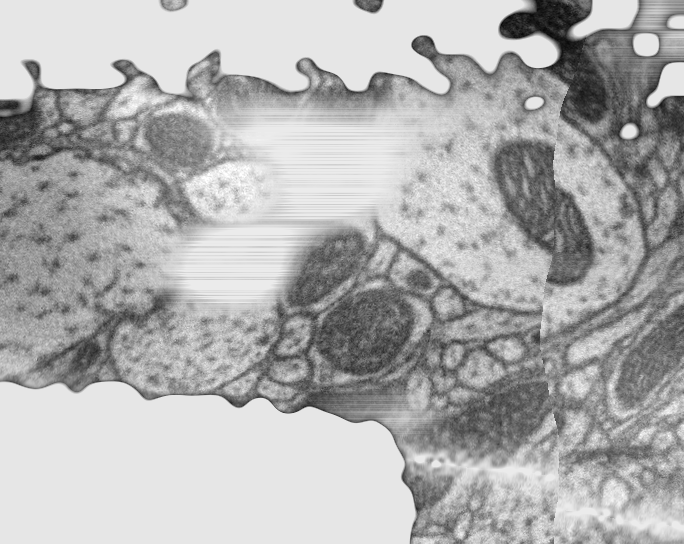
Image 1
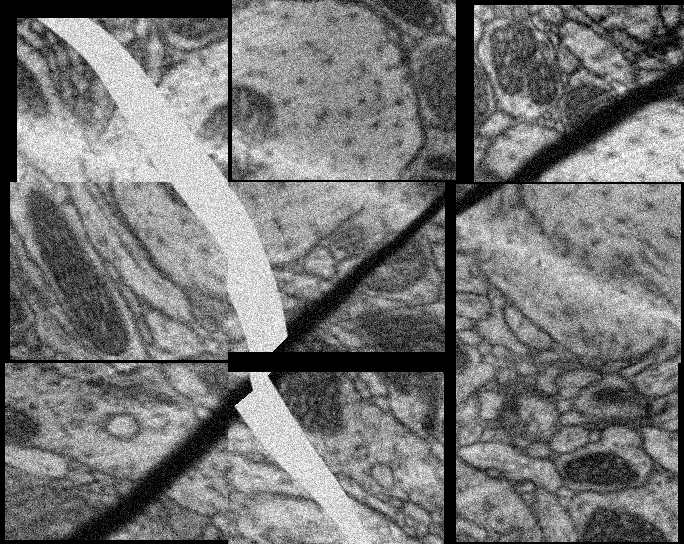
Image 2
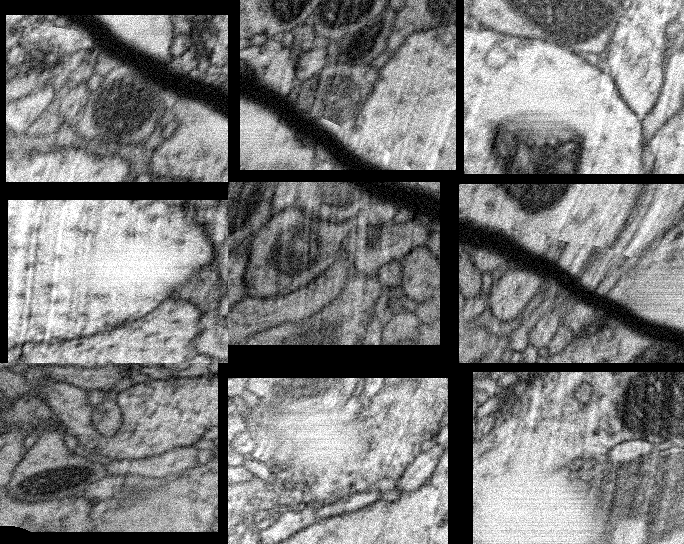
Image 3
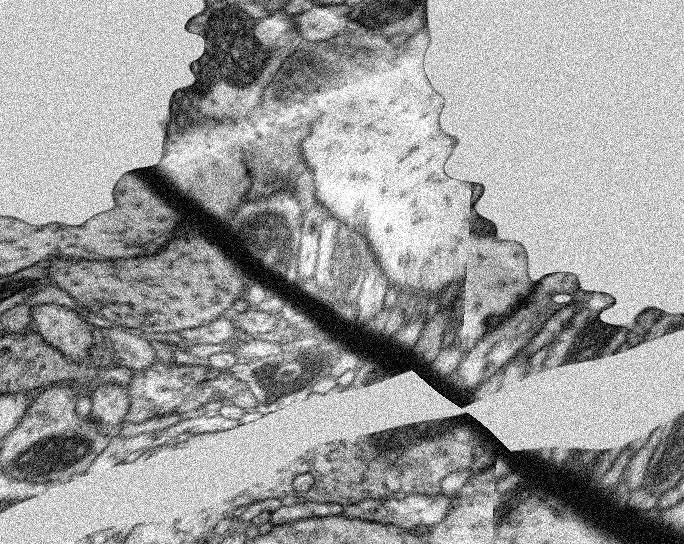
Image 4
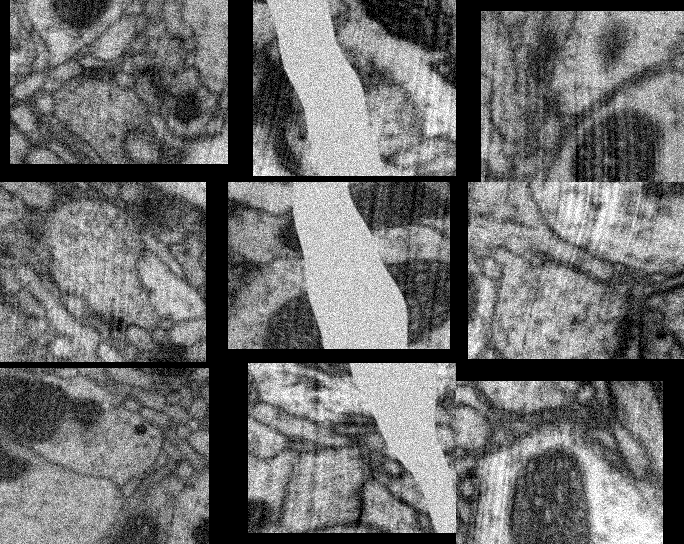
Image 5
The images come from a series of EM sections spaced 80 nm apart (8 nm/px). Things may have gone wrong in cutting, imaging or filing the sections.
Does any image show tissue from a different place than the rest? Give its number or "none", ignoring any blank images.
5

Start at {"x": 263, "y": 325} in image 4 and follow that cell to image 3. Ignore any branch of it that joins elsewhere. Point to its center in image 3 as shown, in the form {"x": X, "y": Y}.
{"x": 221, "y": 342}

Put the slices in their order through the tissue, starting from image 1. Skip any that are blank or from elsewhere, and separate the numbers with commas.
1, 2, 4, 3

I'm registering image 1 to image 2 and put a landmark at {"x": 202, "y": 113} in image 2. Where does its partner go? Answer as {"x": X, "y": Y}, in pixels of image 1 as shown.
{"x": 587, "y": 212}

